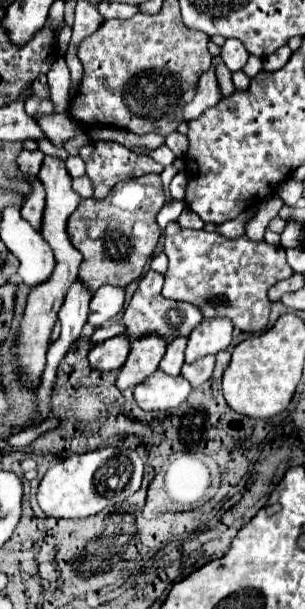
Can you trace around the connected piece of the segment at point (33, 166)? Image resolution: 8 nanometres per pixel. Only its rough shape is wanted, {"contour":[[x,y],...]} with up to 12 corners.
{"contour":[[23,149],[17,157],[21,173],[37,175],[43,153]]}

